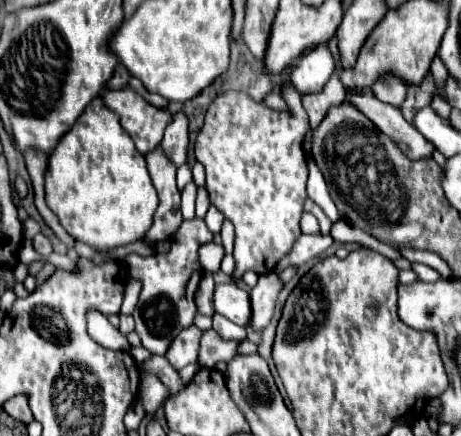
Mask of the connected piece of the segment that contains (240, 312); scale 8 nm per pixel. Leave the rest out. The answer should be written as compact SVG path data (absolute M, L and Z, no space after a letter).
M236 283L216 285L212 303L214 303L214 313L222 313L236 325L246 327L250 323L250 315L252 315L250 313L250 297Z

